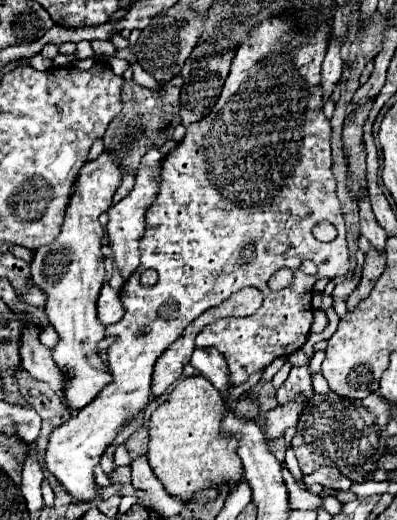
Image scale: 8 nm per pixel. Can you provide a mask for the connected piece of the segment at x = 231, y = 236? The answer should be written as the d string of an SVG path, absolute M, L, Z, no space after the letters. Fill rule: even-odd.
M276 16L276 18L270 18L268 22L262 22L258 28L252 30L252 34L248 36L248 40L238 48L234 60L232 60L232 68L230 68L230 74L226 78L226 84L222 88L222 94L214 106L214 110L202 118L200 122L194 122L188 126L188 132L186 132L186 138L178 144L178 148L174 152L170 152L164 162L162 162L162 182L160 182L160 194L158 198L152 202L152 206L146 210L146 234L144 238L140 240L140 252L142 252L142 262L140 262L140 268L130 276L130 280L124 284L122 288L122 304L126 308L126 314L124 318L118 322L118 324L112 324L112 326L106 326L108 330L108 336L118 336L118 340L108 348L108 368L114 376L114 382L110 382L102 392L100 396L90 402L86 408L82 408L82 412L78 414L72 414L72 418L62 424L58 430L52 432L50 436L50 442L48 442L48 450L46 450L46 456L44 456L44 462L48 466L48 470L62 482L62 486L70 492L72 498L80 500L80 502L88 502L88 504L96 504L94 502L94 494L96 494L96 488L94 488L94 474L92 470L100 464L100 456L104 454L104 450L110 446L110 442L116 438L116 434L120 432L120 428L124 424L128 424L144 406L146 402L150 400L150 376L152 376L152 368L154 368L154 360L158 360L158 356L184 332L184 328L188 324L192 324L202 312L206 312L208 308L214 308L218 304L222 304L228 296L232 296L234 292L246 288L246 286L256 286L260 288L262 296L264 296L264 302L262 302L262 308L256 312L256 318L254 318L254 324L256 324L256 336L250 334L250 324L240 324L240 338L238 342L232 340L230 342L230 336L228 338L222 338L222 346L220 344L214 344L214 332L212 332L212 338L206 336L204 338L204 348L206 346L214 346L214 348L226 348L222 350L228 358L228 368L230 368L230 380L240 386L248 380L250 374L254 374L256 370L262 370L266 368L274 358L278 356L288 356L296 350L302 348L302 344L306 342L308 334L310 334L310 326L312 326L312 306L310 306L310 298L312 298L312 286L316 282L316 278L320 276L328 276L328 278L334 278L334 276L348 276L350 272L350 254L348 254L348 248L346 248L346 228L344 228L344 218L342 218L342 204L336 196L336 180L334 180L334 174L332 174L332 154L330 154L330 122L326 120L324 112L322 112L322 86L320 86L320 66L322 66L322 60L324 60L324 54L326 54L326 36L328 36L328 26L320 26L318 32L314 36L306 36L294 22L292 16ZM320 220L332 220L332 224L336 226L338 230L338 236L334 242L330 244L324 244L324 242L318 242L314 236L312 236L312 226L318 224ZM304 260L312 260L318 268L318 274L310 276L310 274L304 274L300 270L300 264ZM146 268L154 268L158 270L160 278L158 278L158 284L146 288L138 282L140 274L146 270ZM280 268L290 268L294 272L294 280L290 286L286 286L284 290L270 290L268 288L268 280L270 276L280 270ZM140 326L150 326L150 334L144 334L144 336L138 336L138 328Z

